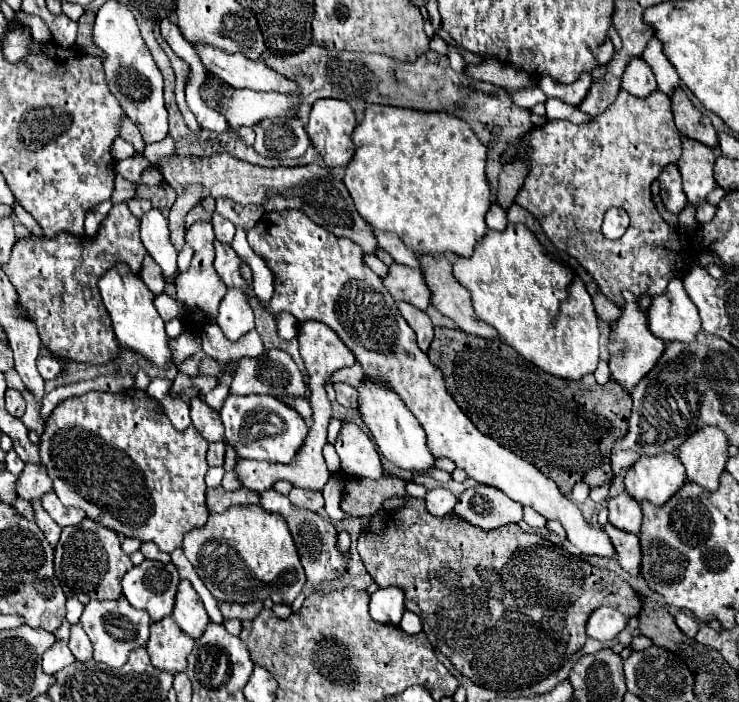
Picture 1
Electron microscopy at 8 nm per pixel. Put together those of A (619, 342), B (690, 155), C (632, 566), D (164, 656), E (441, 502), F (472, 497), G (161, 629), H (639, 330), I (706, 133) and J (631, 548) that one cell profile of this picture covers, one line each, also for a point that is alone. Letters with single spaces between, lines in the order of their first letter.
A H
B
C J
D G
E
F
I

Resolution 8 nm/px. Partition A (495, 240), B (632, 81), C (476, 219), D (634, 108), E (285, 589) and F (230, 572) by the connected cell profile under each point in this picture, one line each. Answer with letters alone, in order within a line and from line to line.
A
B
C
D
E F

